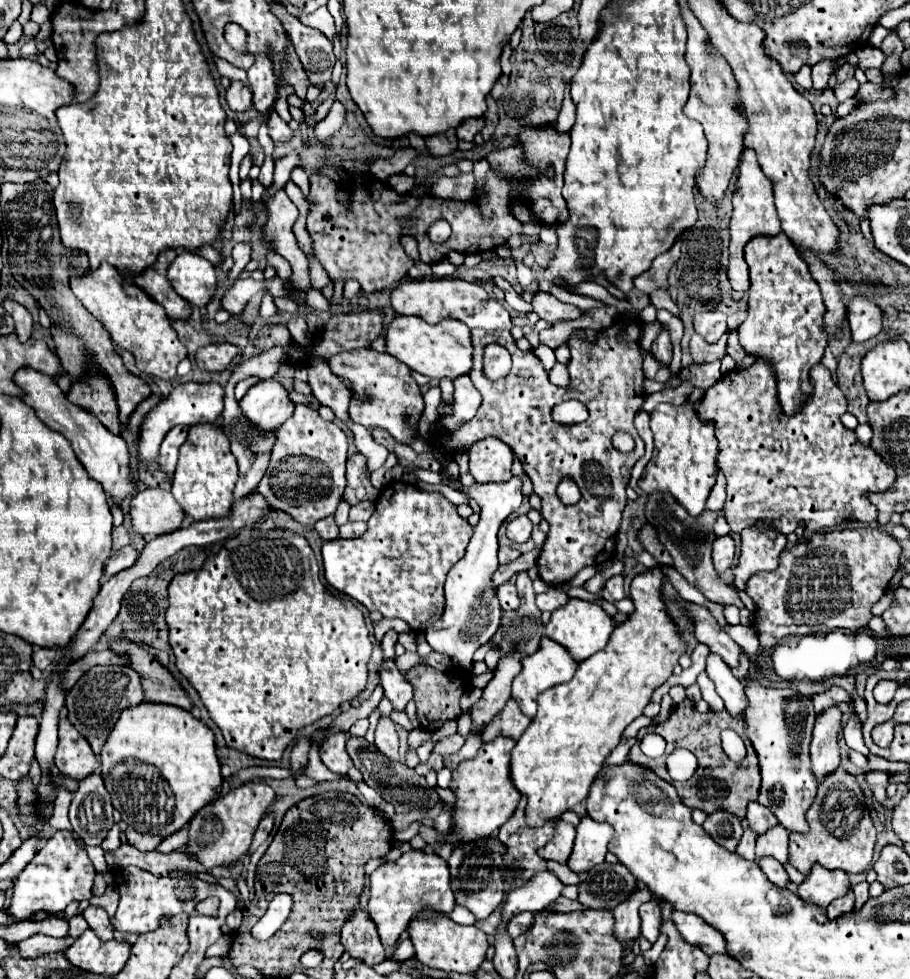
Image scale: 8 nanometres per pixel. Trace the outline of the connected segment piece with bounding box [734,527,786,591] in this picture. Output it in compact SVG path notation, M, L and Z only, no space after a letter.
M748 527L742 531L742 553L734 567L734 589L744 591L752 575L760 571L774 571L778 567L778 555L786 545L786 537L772 533L772 529Z

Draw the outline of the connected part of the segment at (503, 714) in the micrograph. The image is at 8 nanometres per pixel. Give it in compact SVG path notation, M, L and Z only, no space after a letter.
M510 699L506 703L506 707L498 713L498 717L494 717L492 723L484 729L482 741L484 743L490 743L498 735L510 737L510 739L518 741L520 735L526 731L528 725L530 725L530 719L526 715L522 715L522 711L518 709L518 703L514 699Z

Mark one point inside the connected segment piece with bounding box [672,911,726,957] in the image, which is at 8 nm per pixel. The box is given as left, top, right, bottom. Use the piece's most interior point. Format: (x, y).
(693, 929)

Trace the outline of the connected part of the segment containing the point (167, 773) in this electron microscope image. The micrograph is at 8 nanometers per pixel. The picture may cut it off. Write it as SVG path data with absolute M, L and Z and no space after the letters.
M142 703L138 707L128 707L122 711L112 735L108 737L108 743L104 745L102 749L102 767L104 767L104 773L108 775L108 771L112 767L116 767L118 763L124 763L124 761L130 761L134 759L140 761L140 763L148 763L158 767L160 775L168 781L170 789L174 791L174 799L176 799L176 805L174 805L174 813L172 813L172 819L164 825L164 827L158 827L158 833L163 837L168 837L176 831L180 831L182 827L186 827L192 817L208 803L216 801L218 795L220 795L220 789L222 789L222 773L220 773L220 761L216 757L216 745L214 745L214 733L198 719L192 717L190 711L184 711L180 707L174 707L174 705L150 705L150 703Z

